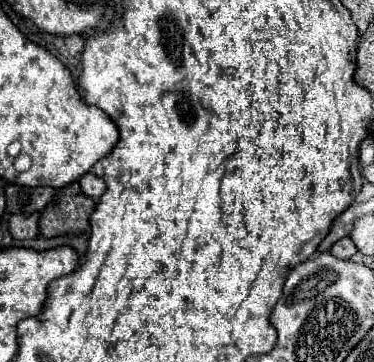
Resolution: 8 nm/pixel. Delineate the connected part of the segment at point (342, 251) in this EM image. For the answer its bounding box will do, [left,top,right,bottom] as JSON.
[330,236,356,260]

